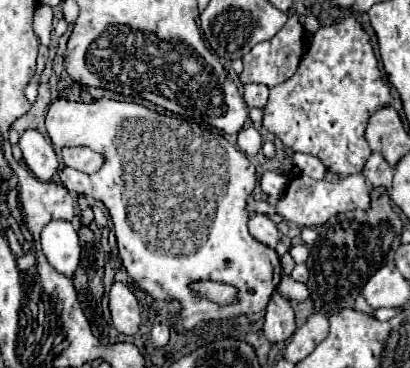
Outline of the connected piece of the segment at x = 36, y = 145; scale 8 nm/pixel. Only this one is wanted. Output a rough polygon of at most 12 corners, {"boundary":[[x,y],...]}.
{"boundary":[[38,131],[20,135],[24,165],[50,181],[58,171],[58,155]]}

